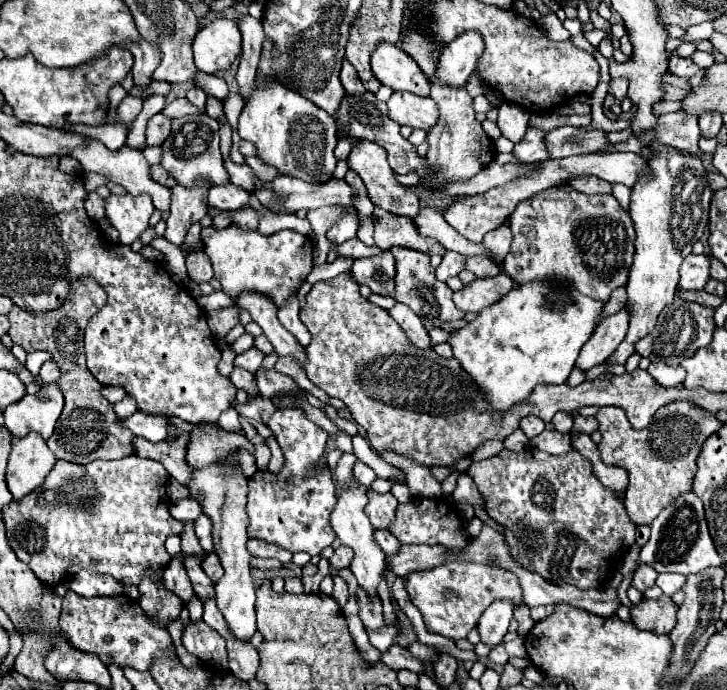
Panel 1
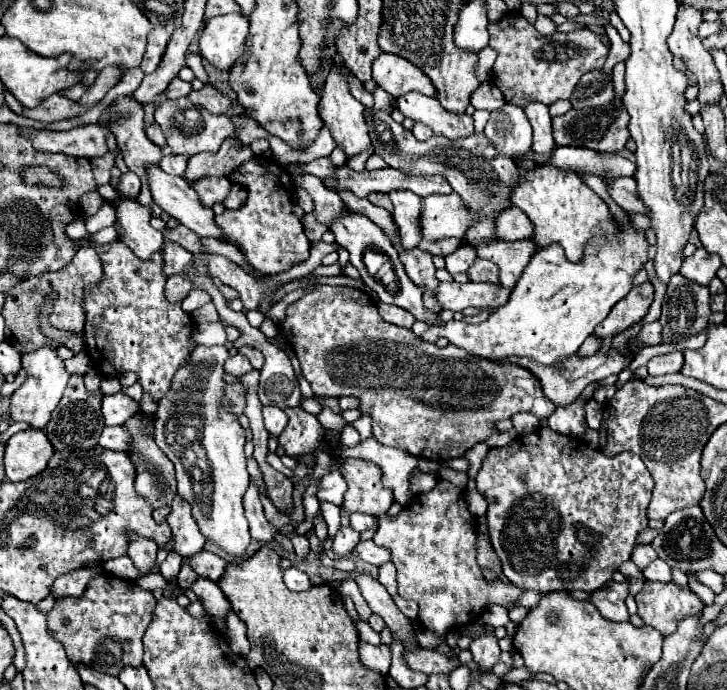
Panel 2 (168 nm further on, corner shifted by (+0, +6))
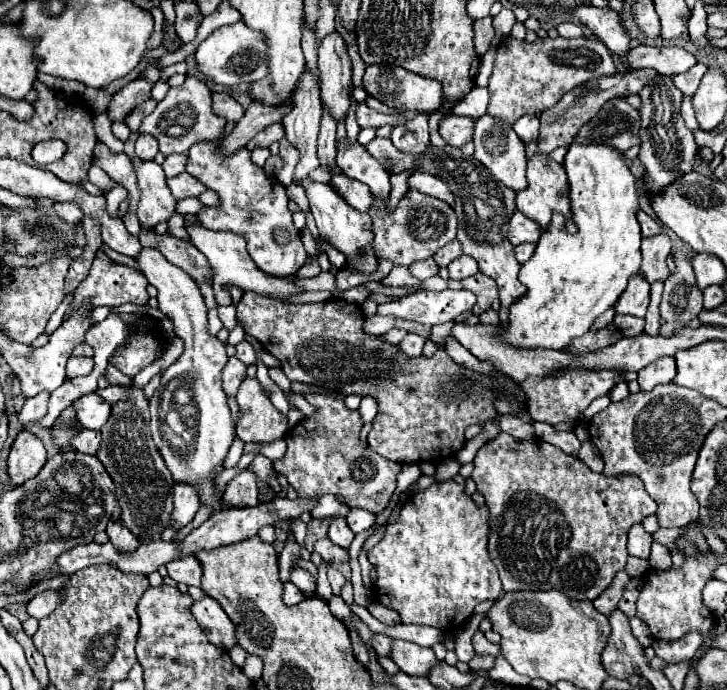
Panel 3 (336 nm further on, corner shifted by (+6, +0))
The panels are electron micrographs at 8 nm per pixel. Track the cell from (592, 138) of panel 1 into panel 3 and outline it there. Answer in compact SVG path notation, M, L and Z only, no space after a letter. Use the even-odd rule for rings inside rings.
M622 97L610 99L594 119L590 119L582 131L574 137L574 143L594 143L610 145L624 153L626 149L638 145L638 111L630 107Z

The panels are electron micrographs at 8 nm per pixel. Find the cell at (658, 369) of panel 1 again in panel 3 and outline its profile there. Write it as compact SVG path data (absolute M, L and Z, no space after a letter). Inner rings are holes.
M662 357L642 371L638 371L638 383L644 391L650 391L652 387L660 383L670 383L676 375L676 359L674 357Z

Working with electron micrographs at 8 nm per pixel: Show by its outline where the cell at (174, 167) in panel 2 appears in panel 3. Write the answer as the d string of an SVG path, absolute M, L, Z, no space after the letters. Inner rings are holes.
M182 153L182 155L170 155L162 163L166 177L174 177L174 175L182 173L184 171L184 165L186 165L186 153Z

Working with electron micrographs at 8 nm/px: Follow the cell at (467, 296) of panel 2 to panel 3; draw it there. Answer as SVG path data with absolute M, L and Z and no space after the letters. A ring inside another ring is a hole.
M418 291L392 303L378 305L378 315L394 315L400 319L412 319L424 325L438 325L454 321L458 315L472 311L476 295L472 291Z

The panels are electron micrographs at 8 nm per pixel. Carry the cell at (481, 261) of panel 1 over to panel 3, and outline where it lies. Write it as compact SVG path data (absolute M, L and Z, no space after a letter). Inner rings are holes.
M476 273L476 275L472 275L472 277L466 277L466 279L462 281L462 287L464 287L464 289L470 289L470 291L478 297L478 301L476 301L476 305L474 305L474 313L476 313L476 315L480 315L480 313L484 313L486 309L490 309L492 301L498 297L498 287L496 287L494 279L486 277L484 273Z

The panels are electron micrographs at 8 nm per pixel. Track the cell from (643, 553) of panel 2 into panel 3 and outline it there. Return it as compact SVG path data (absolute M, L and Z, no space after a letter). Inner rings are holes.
M634 525L634 527L628 531L628 553L630 553L632 557L648 559L648 555L650 555L650 545L652 545L652 537L650 537L650 533L644 531L642 525Z

